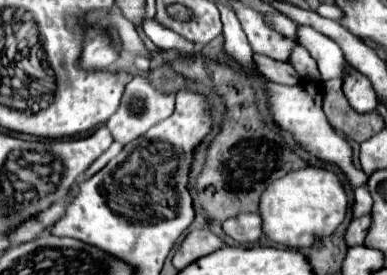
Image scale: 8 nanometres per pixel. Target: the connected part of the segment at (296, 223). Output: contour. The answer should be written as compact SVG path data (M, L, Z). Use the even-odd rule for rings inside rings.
M305 167L287 177L273 181L261 197L259 213L263 217L263 233L289 249L311 247L315 239L329 237L347 217L349 197L341 179L323 167Z

